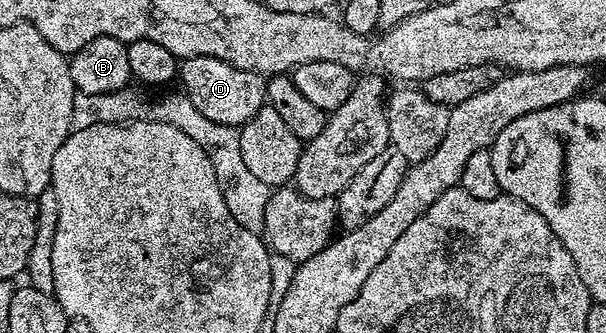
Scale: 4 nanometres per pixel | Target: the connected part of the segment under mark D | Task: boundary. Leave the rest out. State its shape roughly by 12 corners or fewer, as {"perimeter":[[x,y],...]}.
{"perimeter":[[184,57],[179,84],[200,114],[246,124],[267,100],[262,73]]}

